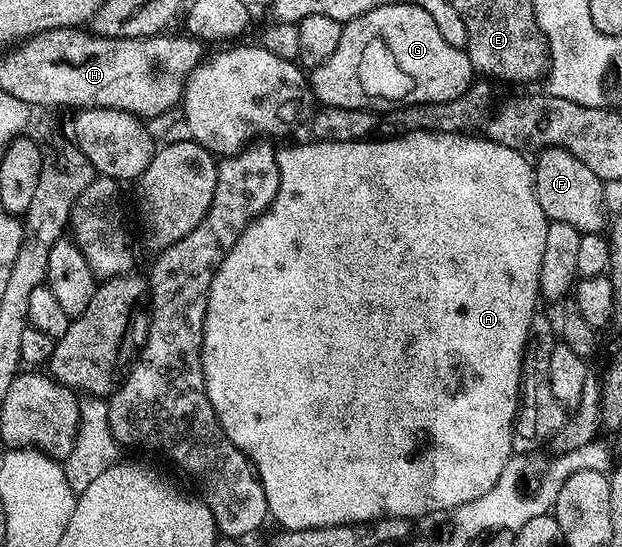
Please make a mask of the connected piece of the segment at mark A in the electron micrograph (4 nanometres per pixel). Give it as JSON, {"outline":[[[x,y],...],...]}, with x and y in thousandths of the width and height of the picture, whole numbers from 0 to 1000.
{"outline":[[[658,241],[654,249],[629,249],[625,252],[590,252],[572,260],[527,260],[505,256],[498,263],[479,263],[474,271],[445,272],[447,314],[450,340],[444,347],[444,362],[428,386],[420,388],[407,406],[386,428],[386,435],[373,450],[375,461],[402,461],[402,453],[415,453],[415,461],[434,461],[434,468],[415,468],[421,483],[415,490],[453,490],[453,497],[473,497],[473,527],[479,527],[479,497],[486,497],[486,534],[473,534],[473,541],[486,541],[486,556],[331,556],[331,580],[325,598],[325,675],[331,718],[341,735],[341,750],[347,750],[347,764],[370,803],[386,824],[394,826],[415,865],[415,878],[428,905],[434,927],[432,941],[453,956],[455,967],[513,965],[535,958],[580,960],[584,954],[611,951],[617,943],[685,943],[690,936],[722,938],[743,920],[757,918],[783,903],[804,874],[812,848],[823,839],[830,799],[826,795],[826,764],[833,759],[833,733],[839,706],[839,649],[846,638],[846,620],[852,609],[852,590],[862,576],[859,563],[868,550],[865,510],[868,508],[868,479],[875,472],[875,428],[881,408],[875,384],[868,384],[868,369],[859,353],[859,309],[854,294],[830,276],[786,252],[768,250],[768,245],[714,245],[712,241]]]}

